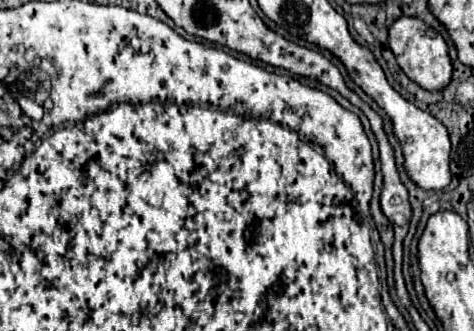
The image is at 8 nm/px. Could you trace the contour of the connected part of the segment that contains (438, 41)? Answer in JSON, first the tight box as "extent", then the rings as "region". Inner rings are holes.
{"extent":[389,16,453,90],"region":[[[413,16],[397,18],[393,22],[393,26],[389,28],[389,48],[393,50],[401,70],[413,82],[417,82],[421,88],[443,90],[451,82],[453,64],[451,64],[451,58],[449,58],[447,44],[445,44],[443,36],[437,30],[433,30],[431,26],[427,26],[421,18],[413,18]]]}

